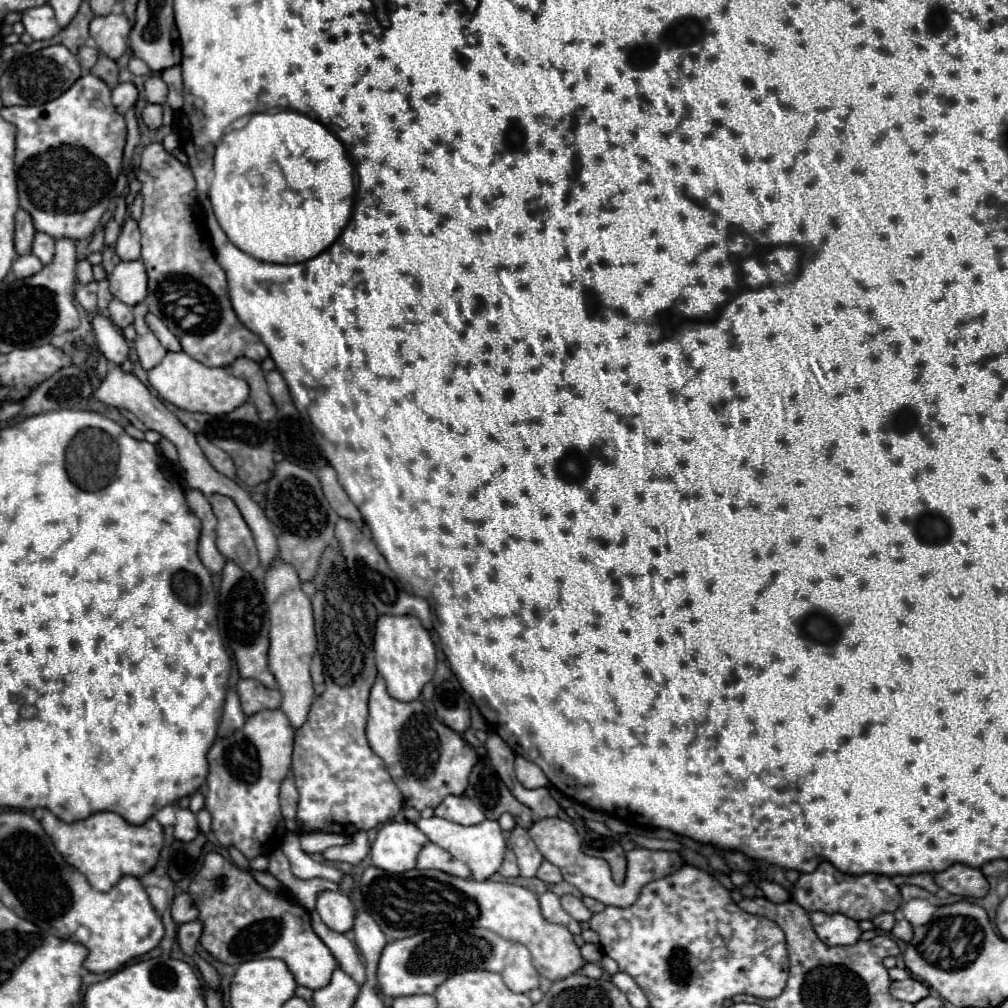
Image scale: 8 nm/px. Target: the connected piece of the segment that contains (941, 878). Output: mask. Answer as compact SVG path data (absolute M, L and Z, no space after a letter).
M955 863L953 867L949 867L941 873L935 873L933 879L941 889L945 889L953 895L977 899L977 897L985 897L989 893L989 881L981 873L981 869L961 865L961 863Z

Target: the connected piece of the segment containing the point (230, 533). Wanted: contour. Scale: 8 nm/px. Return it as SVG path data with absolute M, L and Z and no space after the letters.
M225 495L209 497L211 509L217 517L217 547L225 559L237 563L243 571L253 571L259 567L257 549L253 535L243 521L237 505Z

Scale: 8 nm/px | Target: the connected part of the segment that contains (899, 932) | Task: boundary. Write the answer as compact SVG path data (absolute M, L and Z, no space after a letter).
M907 919L897 921L891 933L893 933L897 939L903 939L903 941L911 941L911 939L913 939L913 927L911 927L911 923L909 923Z

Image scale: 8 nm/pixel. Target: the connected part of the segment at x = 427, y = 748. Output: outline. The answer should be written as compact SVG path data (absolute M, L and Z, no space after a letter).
M381 677L375 679L375 685L371 689L371 697L369 697L369 721L367 721L367 739L371 749L385 761L385 767L389 771L389 775L393 777L395 785L399 787L401 795L403 795L403 803L405 807L413 807L417 811L431 807L435 809L443 797L447 795L463 795L469 787L469 775L473 765L477 763L477 753L473 751L473 747L453 729L441 725L435 715L421 703L421 701L411 701L411 703L403 703L393 699L387 693L385 681Z

